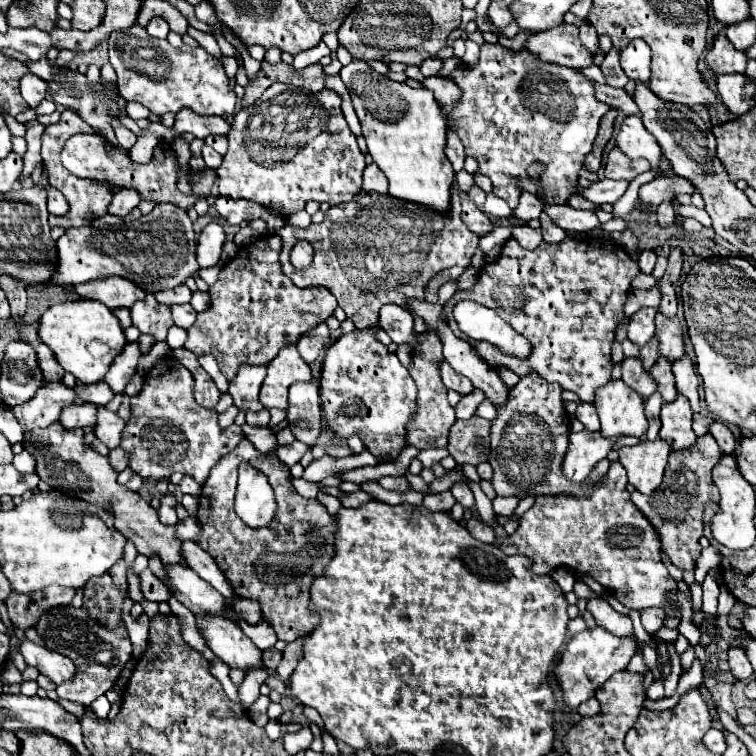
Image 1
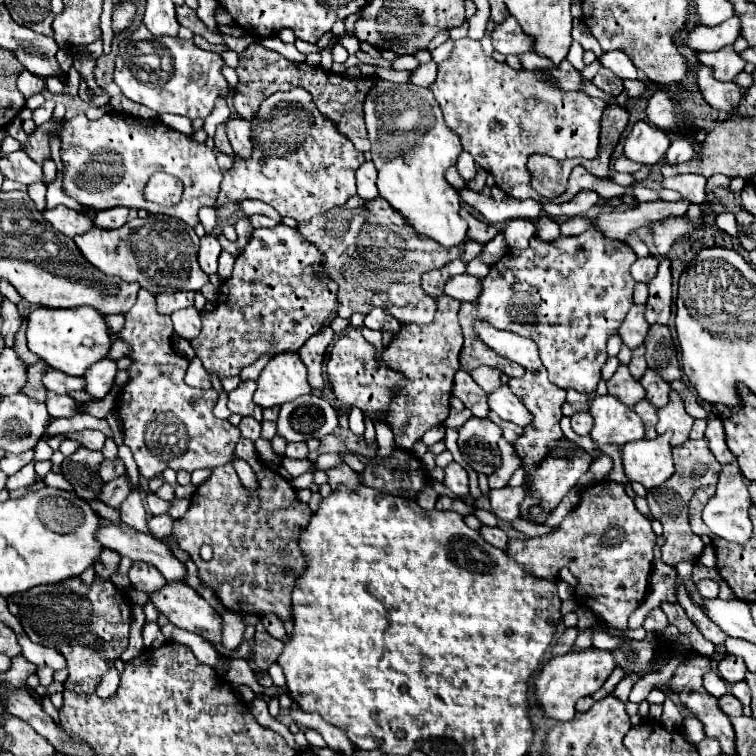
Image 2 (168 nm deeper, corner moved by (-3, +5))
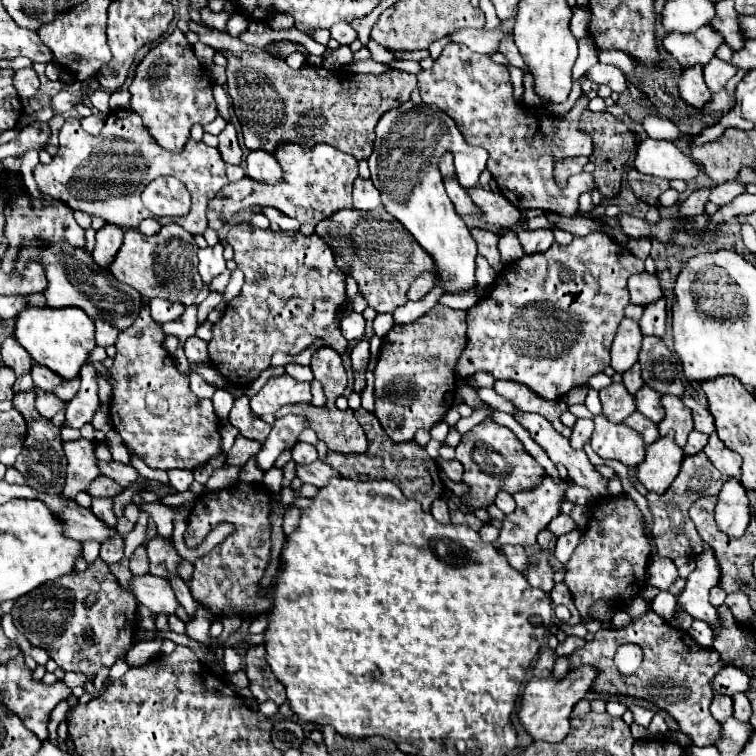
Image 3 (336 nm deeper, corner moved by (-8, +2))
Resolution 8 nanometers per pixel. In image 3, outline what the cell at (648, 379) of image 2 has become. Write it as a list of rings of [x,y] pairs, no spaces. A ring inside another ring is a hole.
[[[644,385],[636,393],[636,409],[654,423],[660,423],[664,419],[664,407],[660,407],[660,397],[662,395],[658,391],[652,391],[652,387]]]

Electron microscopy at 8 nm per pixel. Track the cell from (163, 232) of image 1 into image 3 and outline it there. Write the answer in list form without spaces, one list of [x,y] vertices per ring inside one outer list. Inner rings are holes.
[[[178,223],[164,225],[156,235],[144,235],[138,229],[126,231],[126,241],[116,253],[116,259],[112,259],[110,271],[118,281],[134,287],[142,297],[153,299],[162,293],[166,299],[180,299],[184,305],[190,305],[202,287],[200,273],[196,271],[196,253],[198,245],[194,237]]]

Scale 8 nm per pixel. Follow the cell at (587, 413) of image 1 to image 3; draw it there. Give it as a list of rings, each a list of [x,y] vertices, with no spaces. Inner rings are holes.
[[[578,419],[572,431],[572,437],[570,437],[570,445],[574,449],[582,449],[590,441],[592,431],[594,431],[594,423],[590,419]]]

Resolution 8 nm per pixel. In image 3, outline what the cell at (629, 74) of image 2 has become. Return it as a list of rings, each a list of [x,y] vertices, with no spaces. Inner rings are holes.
[[[596,63],[592,69],[588,69],[586,77],[598,85],[608,85],[616,93],[626,91],[626,75],[616,65]]]

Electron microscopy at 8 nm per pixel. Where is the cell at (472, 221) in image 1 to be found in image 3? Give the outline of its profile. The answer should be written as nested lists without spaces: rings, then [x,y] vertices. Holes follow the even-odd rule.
[[[478,227],[470,229],[470,233],[478,243],[478,253],[484,255],[492,267],[502,267],[502,259],[500,259],[500,251],[498,251],[500,237],[496,233],[490,233],[490,231],[484,231]]]

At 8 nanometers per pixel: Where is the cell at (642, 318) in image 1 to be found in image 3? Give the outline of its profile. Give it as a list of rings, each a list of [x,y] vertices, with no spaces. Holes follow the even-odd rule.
[[[624,317],[618,327],[618,333],[614,337],[612,351],[610,351],[610,355],[612,355],[610,365],[614,367],[614,371],[624,373],[638,361],[640,343],[642,343],[642,331],[640,331],[638,321]]]

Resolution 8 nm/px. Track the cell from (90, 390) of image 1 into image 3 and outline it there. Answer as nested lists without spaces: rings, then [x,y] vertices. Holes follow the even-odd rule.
[[[38,363],[32,365],[32,379],[34,379],[34,385],[42,391],[54,391],[64,379],[60,379],[60,375],[56,375],[54,371],[50,371],[48,367],[42,367]]]

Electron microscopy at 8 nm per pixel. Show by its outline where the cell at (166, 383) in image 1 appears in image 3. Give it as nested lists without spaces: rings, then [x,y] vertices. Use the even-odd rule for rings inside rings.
[[[148,305],[142,307],[138,313],[138,319],[124,329],[118,335],[116,341],[116,357],[114,365],[110,367],[112,373],[112,407],[110,407],[110,419],[114,429],[120,433],[122,441],[128,445],[130,453],[140,457],[148,467],[152,469],[198,469],[206,465],[212,457],[222,453],[222,437],[218,431],[220,419],[214,417],[214,407],[210,399],[200,399],[198,395],[192,395],[188,375],[180,373],[174,365],[174,359],[164,349],[166,333],[162,331],[162,325],[156,323],[148,311]]]

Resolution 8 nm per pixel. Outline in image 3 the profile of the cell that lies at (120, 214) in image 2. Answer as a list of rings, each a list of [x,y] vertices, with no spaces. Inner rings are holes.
[[[106,223],[102,229],[96,231],[96,247],[92,251],[92,257],[100,267],[108,267],[108,263],[114,259],[116,251],[122,245],[122,235],[124,231],[114,223]]]

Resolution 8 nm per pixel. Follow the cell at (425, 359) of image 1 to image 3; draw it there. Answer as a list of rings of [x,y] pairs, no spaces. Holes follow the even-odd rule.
[[[434,305],[424,317],[410,325],[394,325],[382,339],[376,365],[376,411],[380,425],[392,441],[412,441],[418,429],[430,431],[454,405],[456,359],[466,347],[466,311]]]

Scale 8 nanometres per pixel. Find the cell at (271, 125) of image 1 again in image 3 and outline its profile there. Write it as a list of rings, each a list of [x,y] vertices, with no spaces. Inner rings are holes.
[[[280,143],[276,147],[276,161],[284,171],[280,183],[256,183],[254,179],[240,179],[228,183],[208,205],[208,225],[218,231],[230,217],[246,207],[276,207],[284,215],[296,219],[298,223],[318,225],[322,219],[330,217],[340,209],[352,207],[352,183],[358,175],[358,161],[352,155],[336,151],[336,147],[326,143],[316,143],[316,147],[306,149],[298,143]]]

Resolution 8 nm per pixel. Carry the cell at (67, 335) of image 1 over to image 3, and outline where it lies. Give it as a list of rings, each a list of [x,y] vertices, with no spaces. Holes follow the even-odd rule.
[[[26,307],[16,317],[14,337],[32,355],[36,363],[52,369],[62,379],[78,379],[80,367],[86,363],[88,355],[96,349],[94,321],[88,315],[84,315],[84,311],[80,311],[78,307],[64,307],[64,309]]]

